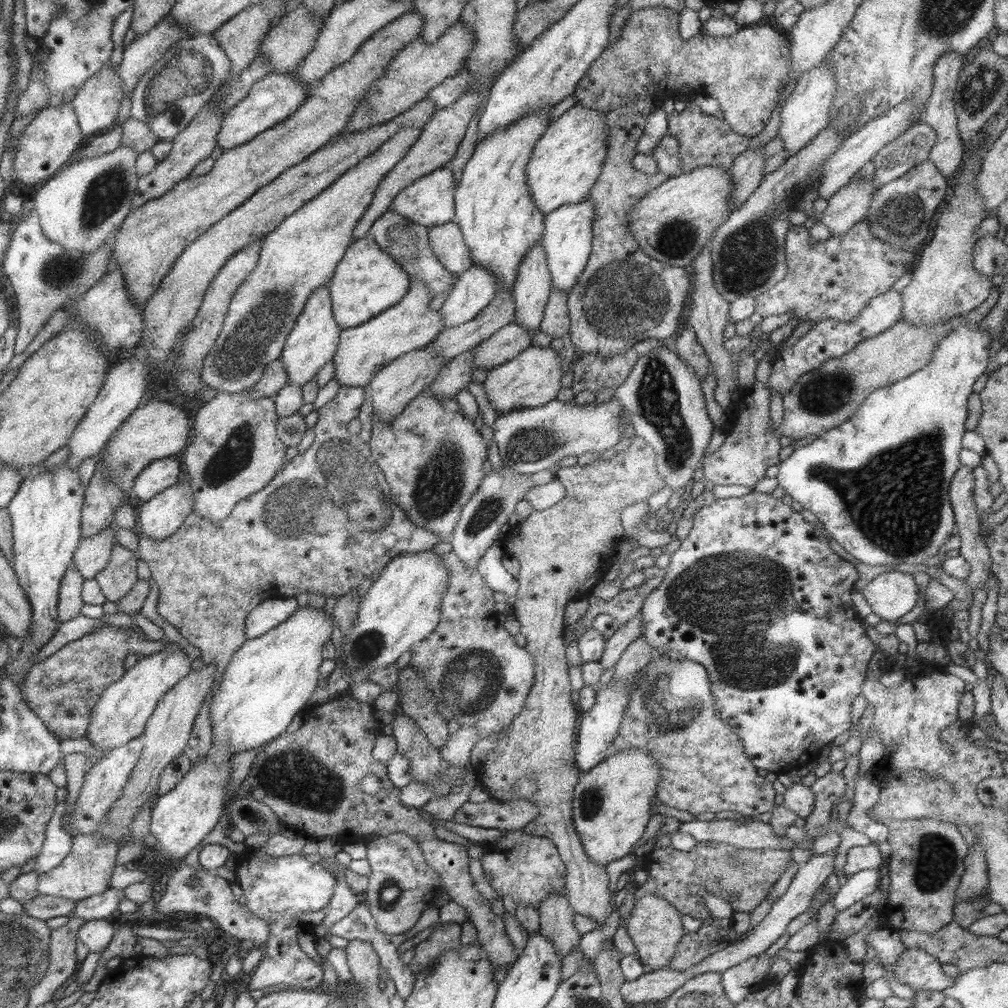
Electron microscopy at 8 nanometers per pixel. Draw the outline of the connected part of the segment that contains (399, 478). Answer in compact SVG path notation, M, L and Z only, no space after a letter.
M421 391L391 420L376 419L372 415L370 439L367 443L374 461L390 486L392 501L415 525L425 528L437 540L451 543L455 523L460 519L462 506L477 490L481 480L481 468L487 458L487 446L471 417L463 414L456 398L437 400L433 394Z

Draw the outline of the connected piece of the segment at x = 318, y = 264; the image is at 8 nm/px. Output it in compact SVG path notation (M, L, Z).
M402 126L397 134L390 136L377 150L347 169L325 190L308 200L293 214L286 216L271 232L264 235L255 269L239 284L236 293L233 294L215 345L202 360L200 379L210 391L234 394L249 389L261 378L269 361L280 358L285 339L293 329L307 298L315 288L328 286L337 263L352 241L352 228L371 202L379 181L398 160L401 160L419 136L420 130L421 128Z

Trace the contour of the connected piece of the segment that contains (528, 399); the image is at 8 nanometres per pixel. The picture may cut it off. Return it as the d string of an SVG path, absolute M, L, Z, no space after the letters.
M529 345L523 352L503 364L491 367L481 383L489 405L505 414L521 408L539 408L549 400L555 400L561 389L561 359L551 347Z

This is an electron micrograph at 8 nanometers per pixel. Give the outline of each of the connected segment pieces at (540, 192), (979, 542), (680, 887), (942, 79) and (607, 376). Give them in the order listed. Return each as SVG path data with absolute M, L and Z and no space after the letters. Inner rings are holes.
M578 103L548 123L525 167L528 191L541 212L546 215L561 204L575 204L586 198L599 176L606 155L606 140L604 112Z
M960 466L953 475L948 490L948 497L952 511L954 512L954 531L958 533L961 540L958 554L970 564L970 571L967 578L964 579L966 586L971 592L982 588L986 591L986 582L990 573L990 554L987 550L983 538L980 536L980 520L975 511L973 503L973 471L970 467Z
M703 841L697 842L687 852L679 851L669 845L660 849L652 849L643 858L643 866L647 870L647 879L637 886L633 900L646 894L653 894L672 904L680 914L693 916L700 921L710 916L703 898L695 895L693 888L703 887L711 894L725 899L728 894L736 896L729 901L734 911L751 912L768 894L767 889L779 879L787 868L789 851L781 849L746 849L732 844ZM736 860L744 862L741 868L735 868Z
M955 51L945 52L935 62L932 70L933 78L931 79L932 93L929 95L920 114L921 122L928 124L936 134L936 141L929 151L928 159L947 180L952 180L959 173L962 160L966 155L965 146L961 142L961 137L956 127L956 114L953 108L953 93L965 58L965 56L961 55Z
M644 339L623 352L606 357L583 353L579 360L573 362L573 378L569 388L575 395L586 390L597 393L606 388L617 388L623 384L635 361L642 354L661 345L667 347L667 342Z

